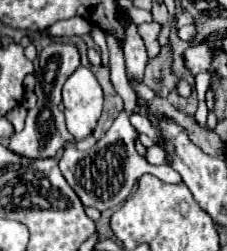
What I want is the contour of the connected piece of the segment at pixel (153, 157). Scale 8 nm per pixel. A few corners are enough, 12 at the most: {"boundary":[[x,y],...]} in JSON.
{"boundary":[[158,145],[147,148],[145,159],[153,165],[171,164]]}

